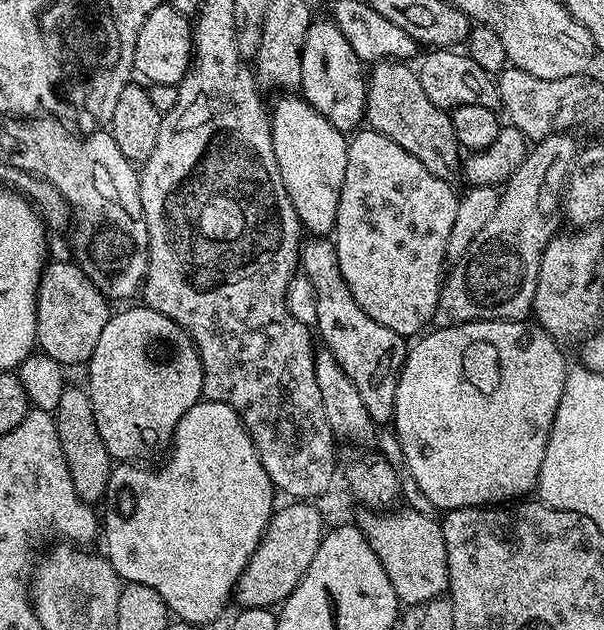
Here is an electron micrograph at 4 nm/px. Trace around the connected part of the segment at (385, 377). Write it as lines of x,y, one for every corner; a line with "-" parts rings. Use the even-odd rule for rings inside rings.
305,238
300,248
299,270
314,289
318,305
315,330
324,338
323,346
336,358
338,365
342,365
346,377
358,385
362,405
366,405
372,422
391,424
400,370
408,356
409,344
405,336
394,333
394,329
386,329
386,325
378,325
378,321
354,301
354,293
350,293
350,285
346,285
346,277
342,277
336,244
331,238

